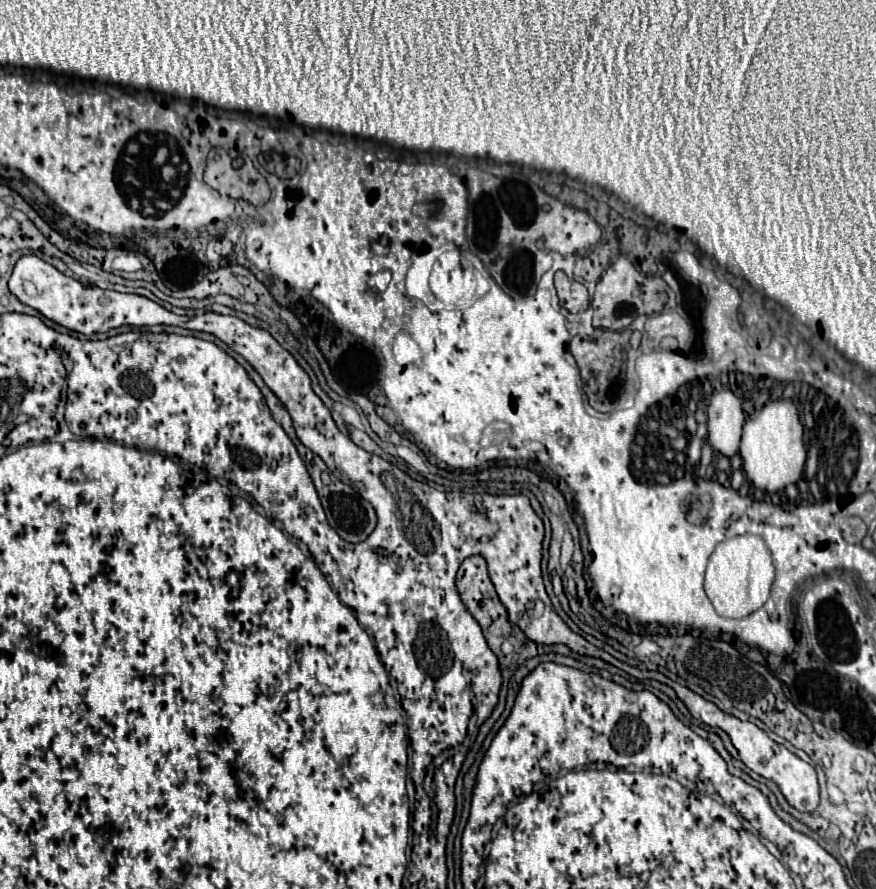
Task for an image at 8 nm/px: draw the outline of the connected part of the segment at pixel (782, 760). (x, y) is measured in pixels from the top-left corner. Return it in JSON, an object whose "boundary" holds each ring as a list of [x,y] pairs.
{"boundary":[[[669,680],[669,686],[677,692],[679,700],[685,702],[685,706],[689,708],[689,712],[697,720],[701,720],[701,722],[705,722],[709,726],[723,728],[731,736],[733,746],[739,750],[739,756],[741,756],[743,764],[747,764],[753,772],[761,774],[763,778],[769,778],[769,780],[777,782],[777,786],[781,788],[783,796],[787,798],[787,802],[791,806],[795,806],[801,812],[813,812],[817,808],[817,804],[819,804],[819,784],[817,784],[817,772],[815,772],[815,768],[811,764],[803,762],[799,756],[795,756],[793,752],[789,752],[785,746],[781,746],[777,742],[771,742],[771,738],[761,728],[757,728],[755,724],[741,722],[739,718],[735,718],[735,716],[719,710],[713,702],[701,698],[699,694],[691,692],[689,688],[685,688],[685,686],[681,686],[681,684],[673,682],[673,680]]]}

